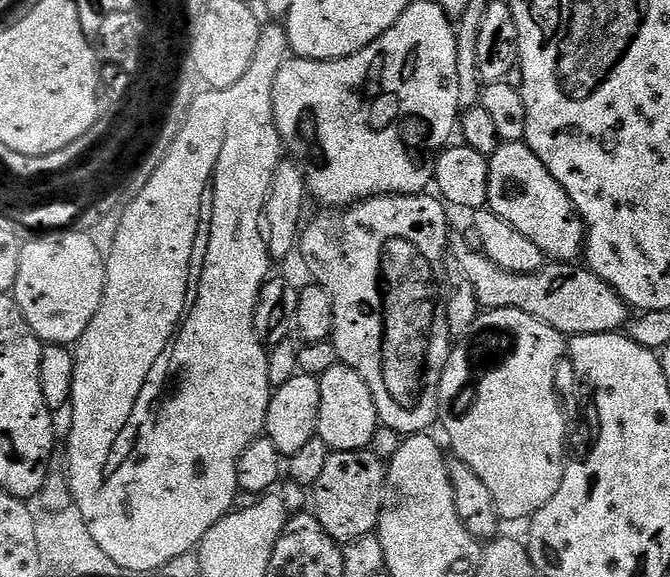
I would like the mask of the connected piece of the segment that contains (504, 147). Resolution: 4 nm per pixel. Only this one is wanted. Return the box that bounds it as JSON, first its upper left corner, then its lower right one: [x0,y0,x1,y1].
[487,143,586,262]

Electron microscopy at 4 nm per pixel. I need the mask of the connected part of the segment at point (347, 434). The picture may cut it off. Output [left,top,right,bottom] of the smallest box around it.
[318,362,381,452]

